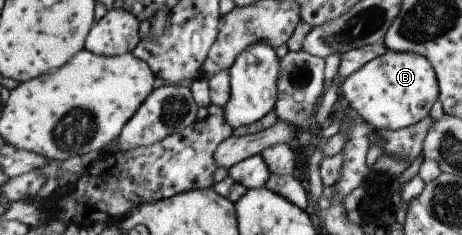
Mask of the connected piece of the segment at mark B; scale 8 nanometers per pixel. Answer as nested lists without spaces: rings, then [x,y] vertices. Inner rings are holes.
[[[386,50],[345,80],[343,97],[342,101],[357,110],[373,130],[393,131],[424,120],[438,99],[438,88],[434,71],[423,55]]]

